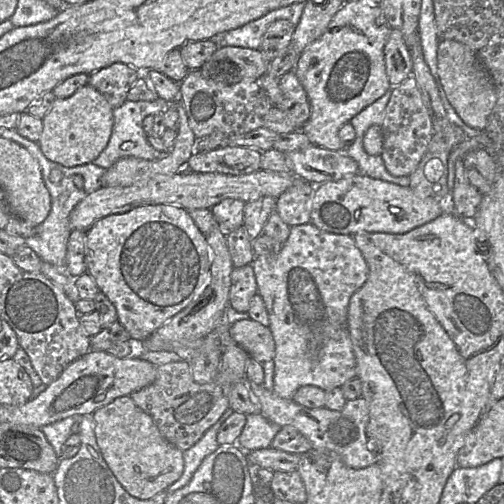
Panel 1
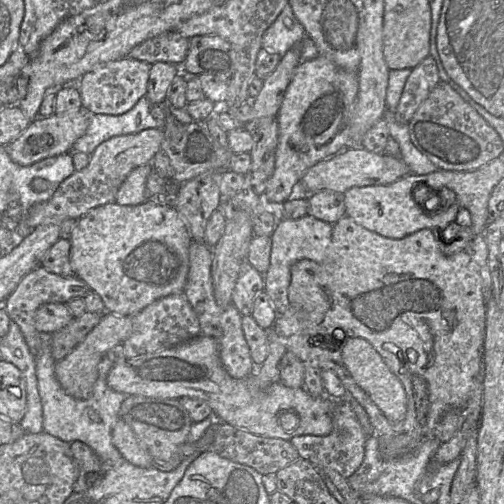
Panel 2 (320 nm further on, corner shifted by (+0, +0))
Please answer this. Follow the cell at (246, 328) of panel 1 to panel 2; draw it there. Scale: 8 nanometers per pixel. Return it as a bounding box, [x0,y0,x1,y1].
[273,215,486,436]

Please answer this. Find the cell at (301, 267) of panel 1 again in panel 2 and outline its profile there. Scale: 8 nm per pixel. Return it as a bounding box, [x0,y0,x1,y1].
[264,214,333,315]

